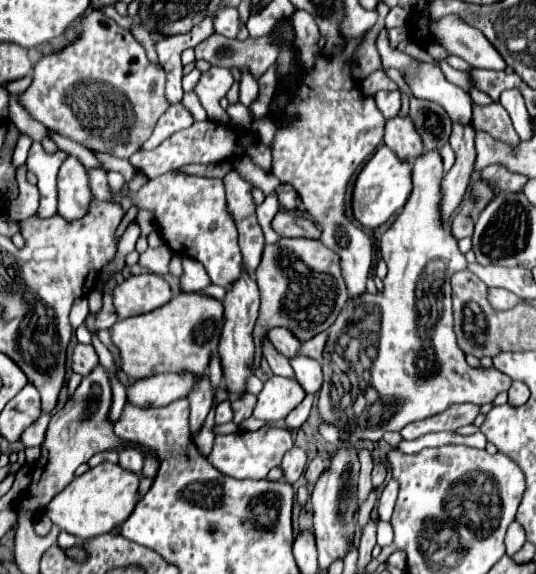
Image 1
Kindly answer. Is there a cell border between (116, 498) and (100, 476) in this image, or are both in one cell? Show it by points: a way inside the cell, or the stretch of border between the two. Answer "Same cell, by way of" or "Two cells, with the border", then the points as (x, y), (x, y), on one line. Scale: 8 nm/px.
Same cell, by way of (107, 490)

